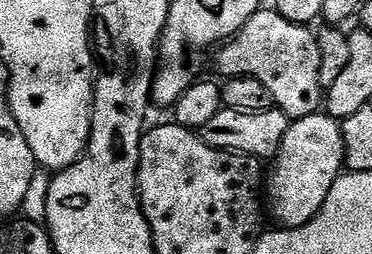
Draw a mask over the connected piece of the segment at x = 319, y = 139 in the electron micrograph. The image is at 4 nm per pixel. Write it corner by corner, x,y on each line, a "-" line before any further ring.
318,112
309,117
298,118
290,123
288,131
284,134
283,144
274,155
273,170
265,184
265,200
267,208
271,210
274,222
282,229
301,227
317,214
327,198
328,192
334,186
334,182
340,177
345,160
342,132
340,123
329,115

